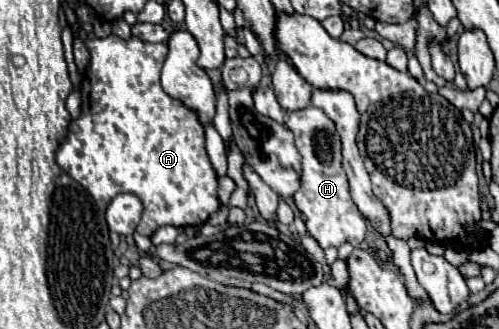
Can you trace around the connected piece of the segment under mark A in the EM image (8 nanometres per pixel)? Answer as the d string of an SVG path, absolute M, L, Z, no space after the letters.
M108 36L108 38L88 38L86 40L86 46L90 50L90 66L88 70L84 72L84 80L82 80L82 112L80 112L80 118L78 120L72 120L70 122L70 132L68 132L68 138L62 142L62 146L58 148L56 152L56 162L58 166L68 172L78 184L82 184L90 194L92 198L96 200L98 208L100 210L106 210L108 202L120 194L120 192L130 192L130 194L136 194L142 204L144 204L144 212L142 212L142 220L138 224L138 232L144 234L144 236L152 236L156 232L156 228L160 226L200 226L208 220L210 214L214 214L218 208L220 208L220 200L218 200L218 178L216 178L216 172L206 156L206 150L204 150L204 126L200 122L200 118L196 116L196 112L192 112L188 106L184 106L180 100L168 96L162 86L160 86L160 68L162 68L162 62L168 54L168 46L166 44L148 44L148 42L142 42L140 38L132 36L130 40L122 40L118 36Z

